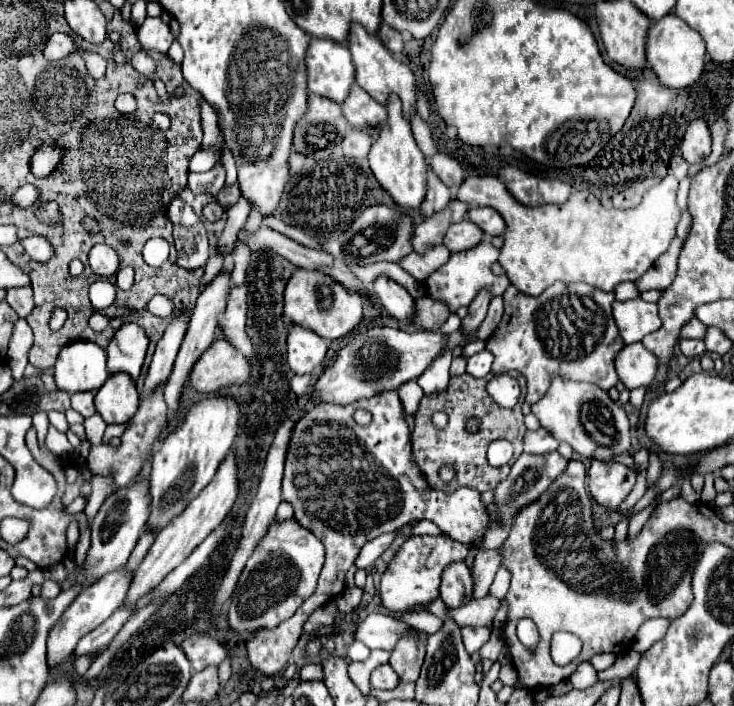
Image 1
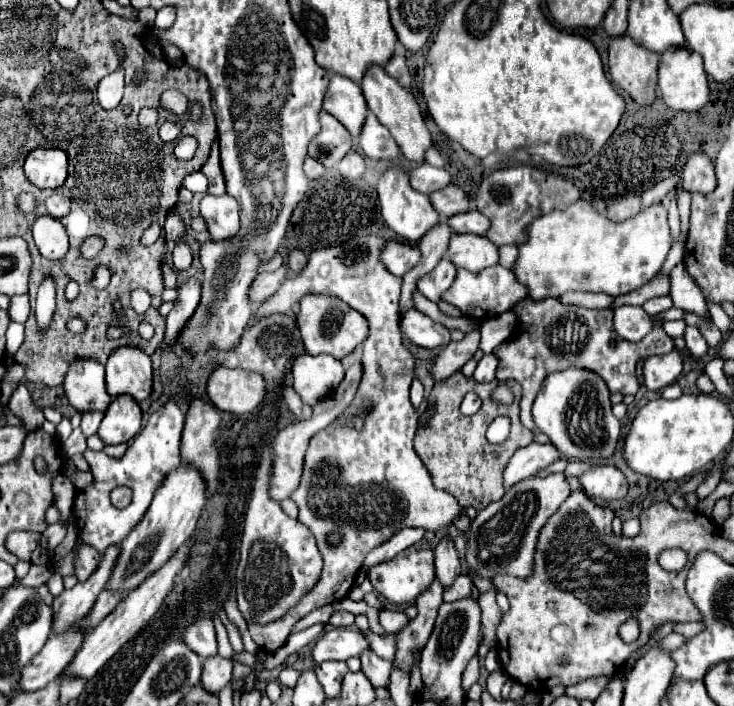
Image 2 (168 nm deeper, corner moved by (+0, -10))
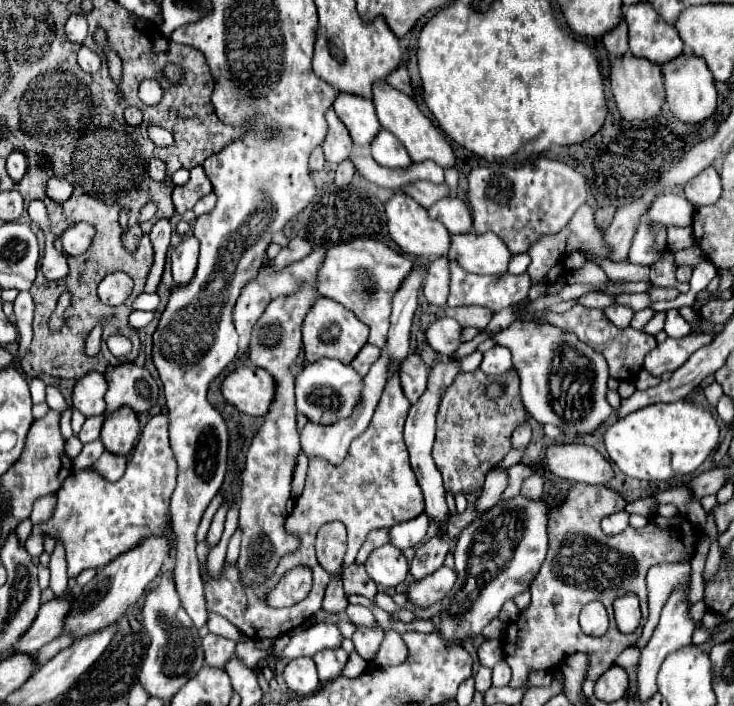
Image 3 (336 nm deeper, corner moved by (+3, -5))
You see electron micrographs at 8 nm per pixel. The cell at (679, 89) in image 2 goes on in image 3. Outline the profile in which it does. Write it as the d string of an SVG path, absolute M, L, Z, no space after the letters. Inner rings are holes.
M681 55L673 59L671 63L663 65L663 75L665 75L665 93L667 93L667 107L669 111L685 121L685 123L701 123L709 119L715 109L717 109L717 89L715 89L715 79L697 55Z

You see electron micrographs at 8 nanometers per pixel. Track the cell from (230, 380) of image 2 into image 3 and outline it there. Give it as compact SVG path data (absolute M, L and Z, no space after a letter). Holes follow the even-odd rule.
M239 367L223 381L223 397L245 415L265 417L275 399L275 379L261 367Z

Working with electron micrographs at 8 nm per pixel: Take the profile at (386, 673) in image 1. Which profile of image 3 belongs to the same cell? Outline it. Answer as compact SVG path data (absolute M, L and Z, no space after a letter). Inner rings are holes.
M375 625L375 627L357 627L357 631L353 633L351 641L353 641L357 653L365 661L371 661L375 651L379 649L379 645L383 641L383 629L379 625Z

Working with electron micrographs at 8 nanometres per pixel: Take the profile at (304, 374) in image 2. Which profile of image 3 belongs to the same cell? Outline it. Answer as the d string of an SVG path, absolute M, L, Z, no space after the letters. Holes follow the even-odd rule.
M321 359L313 365L307 365L295 379L295 399L297 411L301 411L311 423L333 425L341 419L351 417L353 409L361 401L363 377L351 367L335 359Z

